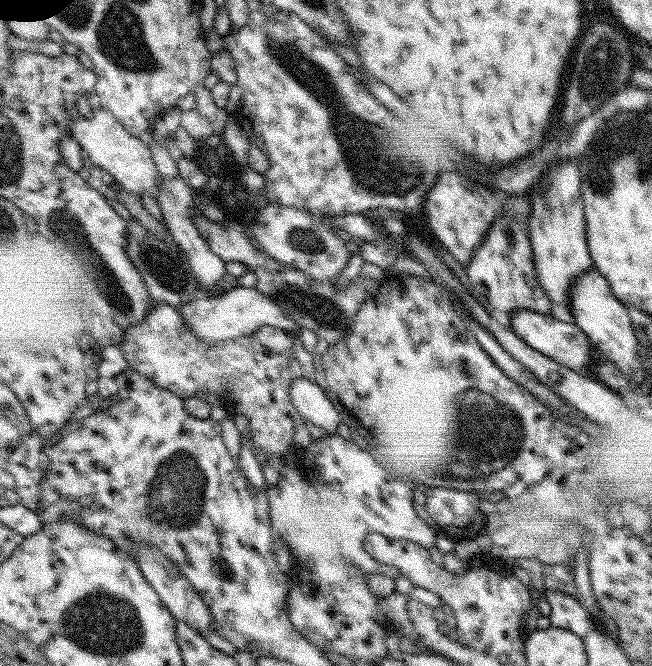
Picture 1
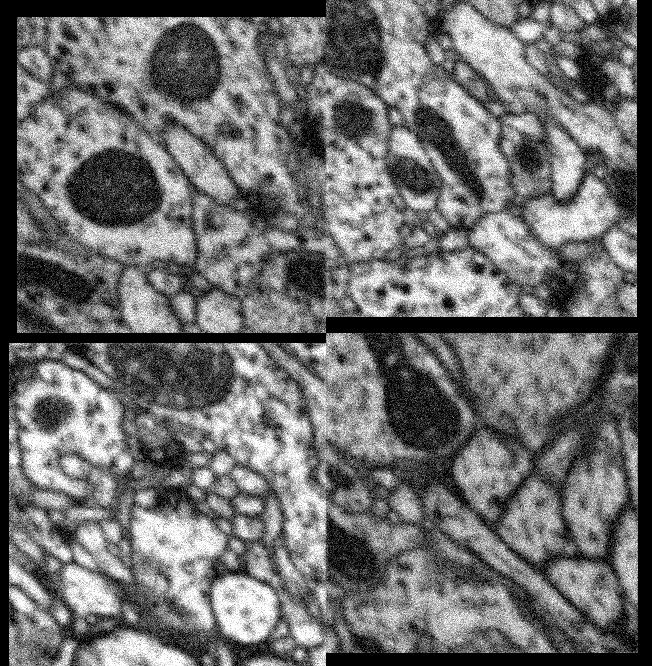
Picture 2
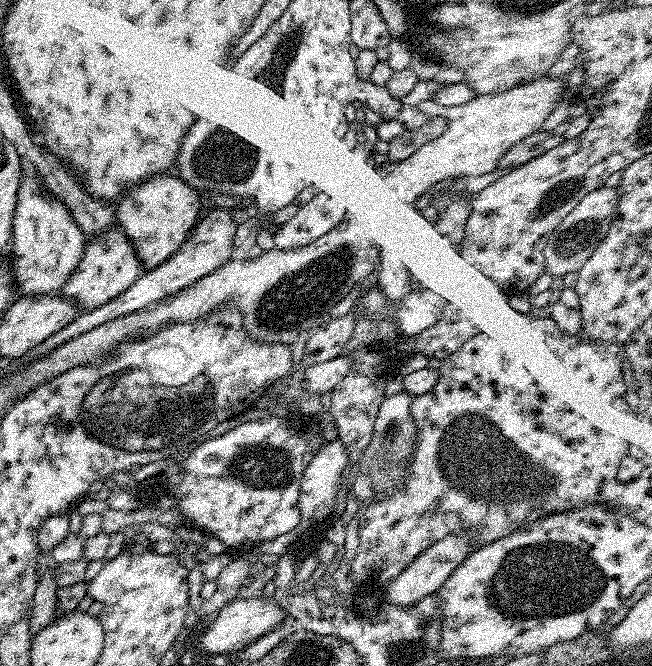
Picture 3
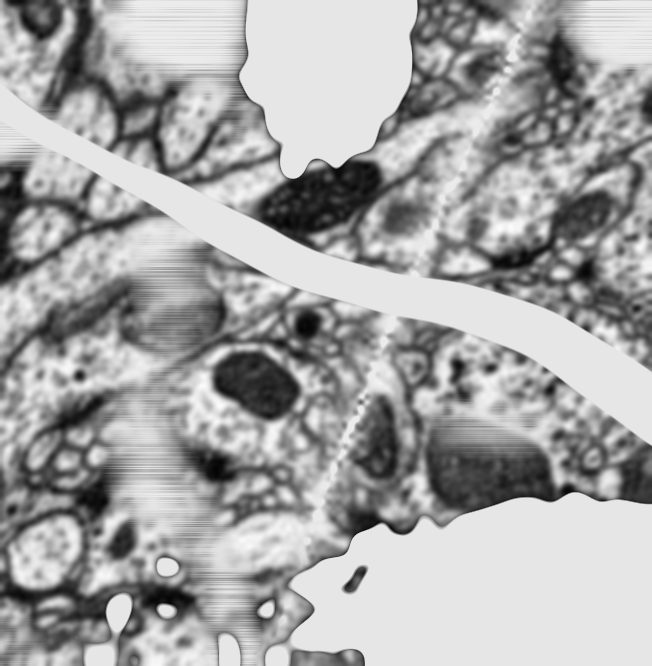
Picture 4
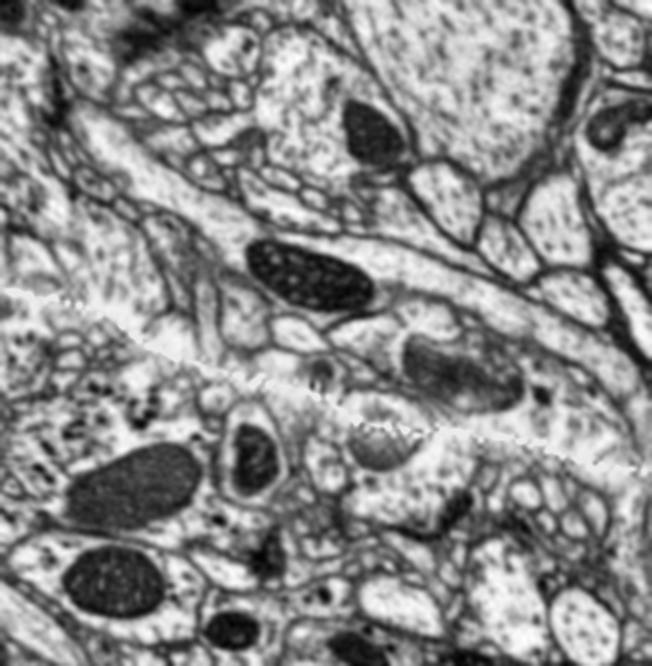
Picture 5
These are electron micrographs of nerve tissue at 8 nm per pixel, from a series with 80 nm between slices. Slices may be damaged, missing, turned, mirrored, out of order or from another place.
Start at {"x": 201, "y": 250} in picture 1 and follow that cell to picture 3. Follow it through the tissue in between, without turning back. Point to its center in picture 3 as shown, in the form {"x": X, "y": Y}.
{"x": 393, "y": 283}

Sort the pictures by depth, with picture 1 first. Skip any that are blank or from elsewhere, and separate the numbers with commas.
1, 2, 3, 5, 4

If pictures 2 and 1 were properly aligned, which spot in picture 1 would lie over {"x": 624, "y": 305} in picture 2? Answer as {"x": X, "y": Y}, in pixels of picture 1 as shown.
{"x": 285, "y": 398}

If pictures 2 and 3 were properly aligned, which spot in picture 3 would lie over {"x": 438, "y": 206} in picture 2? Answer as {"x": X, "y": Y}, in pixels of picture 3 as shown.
{"x": 543, "y": 271}

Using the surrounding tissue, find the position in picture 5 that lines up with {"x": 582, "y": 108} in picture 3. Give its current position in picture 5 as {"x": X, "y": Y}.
{"x": 48, "y": 128}

